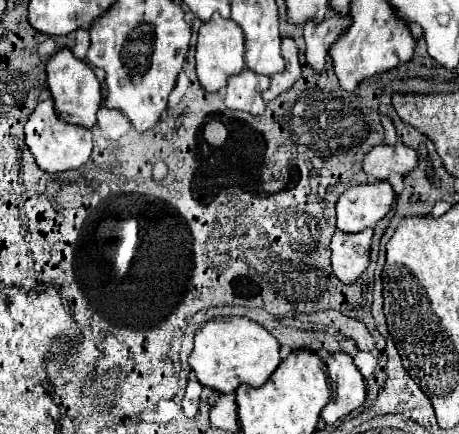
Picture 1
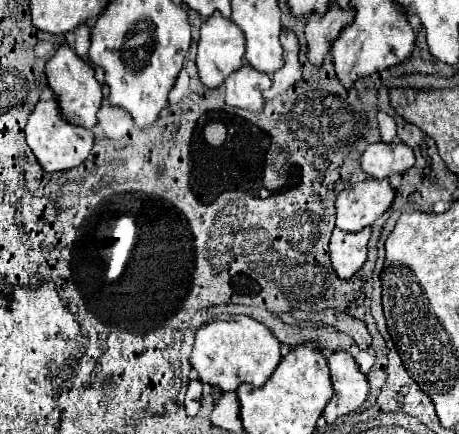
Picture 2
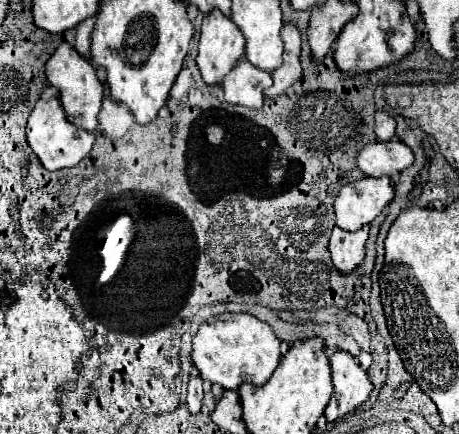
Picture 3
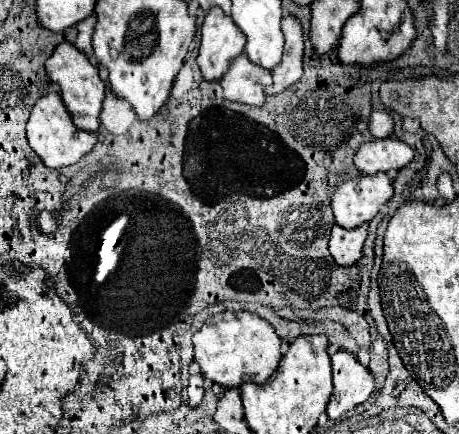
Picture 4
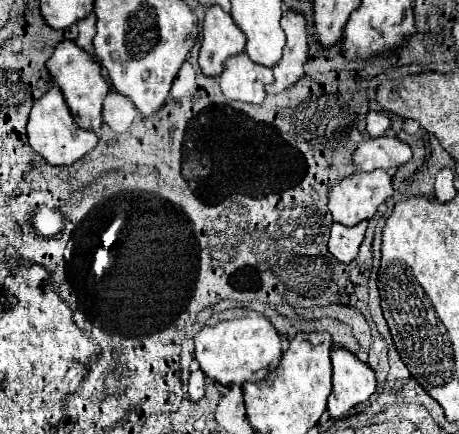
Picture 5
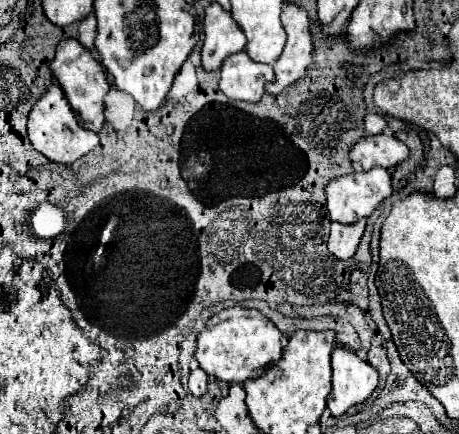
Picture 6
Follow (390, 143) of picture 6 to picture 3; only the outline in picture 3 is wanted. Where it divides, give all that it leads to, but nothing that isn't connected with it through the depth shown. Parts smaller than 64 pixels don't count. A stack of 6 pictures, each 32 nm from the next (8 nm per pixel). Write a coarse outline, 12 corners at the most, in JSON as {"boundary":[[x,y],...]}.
{"boundary":[[400,140],[368,144],[358,168],[374,178],[402,172],[414,162]]}

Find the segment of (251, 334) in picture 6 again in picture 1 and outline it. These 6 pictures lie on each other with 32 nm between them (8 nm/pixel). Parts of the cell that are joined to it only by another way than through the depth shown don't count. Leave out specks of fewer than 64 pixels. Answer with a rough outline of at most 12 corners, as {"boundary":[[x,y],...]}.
{"boundary":[[242,316],[196,332],[188,360],[220,394],[262,386],[280,344]]}

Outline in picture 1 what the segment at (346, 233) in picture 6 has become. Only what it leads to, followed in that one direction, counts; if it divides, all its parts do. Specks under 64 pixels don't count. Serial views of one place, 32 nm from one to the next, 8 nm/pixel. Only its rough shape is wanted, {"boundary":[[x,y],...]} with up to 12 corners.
{"boundary":[[372,228],[336,230],[332,272],[354,284],[370,264]]}

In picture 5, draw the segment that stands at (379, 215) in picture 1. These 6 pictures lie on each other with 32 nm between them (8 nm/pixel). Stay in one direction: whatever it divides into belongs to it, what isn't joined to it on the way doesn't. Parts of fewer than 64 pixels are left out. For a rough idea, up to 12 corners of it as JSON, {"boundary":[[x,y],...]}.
{"boundary":[[384,170],[358,172],[332,186],[334,222],[370,220],[392,194]]}

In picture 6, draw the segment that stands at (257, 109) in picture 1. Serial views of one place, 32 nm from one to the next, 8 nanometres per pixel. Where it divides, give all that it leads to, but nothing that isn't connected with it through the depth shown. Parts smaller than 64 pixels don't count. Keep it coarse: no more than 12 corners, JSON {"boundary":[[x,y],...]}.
{"boundary":[[244,50],[220,68],[220,90],[232,100],[260,102],[272,66]]}

